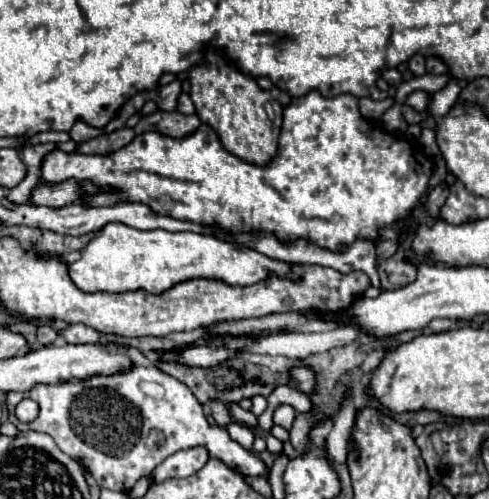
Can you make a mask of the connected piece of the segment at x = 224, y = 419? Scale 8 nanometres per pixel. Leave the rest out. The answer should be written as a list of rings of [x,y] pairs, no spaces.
[[[210,402],[210,408],[212,408],[212,418],[216,420],[218,426],[228,426],[232,422],[230,412],[222,402]]]

